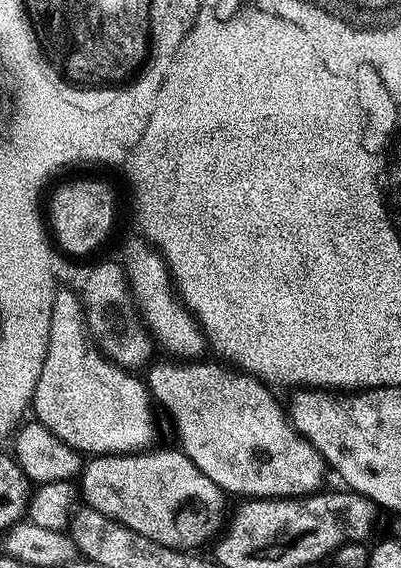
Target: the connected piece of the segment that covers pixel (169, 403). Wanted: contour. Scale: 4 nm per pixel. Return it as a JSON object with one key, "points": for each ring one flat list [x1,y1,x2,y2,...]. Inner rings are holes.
{"points":[[172,360,164,361,168,362,162,363,161,366,154,366,152,364,147,367,146,373,148,372,148,378,146,377,146,387,148,393,152,395,159,405,161,402,164,405,165,412,172,417,172,422,176,425,176,434,180,437,180,442,178,442,179,449,183,450,186,456,190,456,190,460,194,460,194,464,198,464,198,468,202,468,202,472,206,472,206,476,210,476,210,480,214,480,214,484,218,484,218,488,222,488,225,495,241,494,239,497,244,500,249,498,302,498,309,494,317,493,323,487,320,485,324,482,324,470,326,474,324,458,314,448,314,444,308,438,304,438,292,426,291,417,286,413,285,407,284,410,280,407,279,400,271,394,273,391,265,383,261,382,260,379,235,368,229,368,216,360,211,360,212,362,190,360,185,364,177,364]]}

